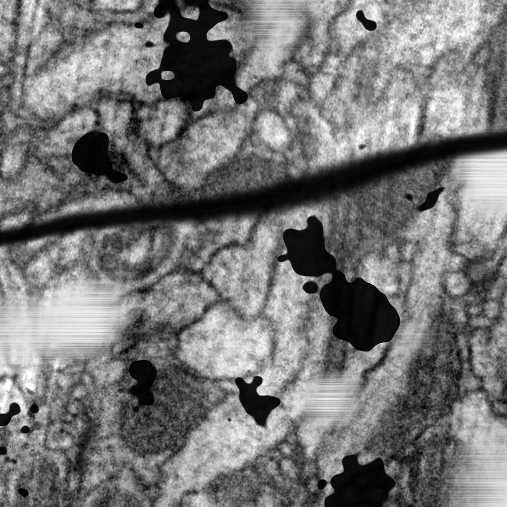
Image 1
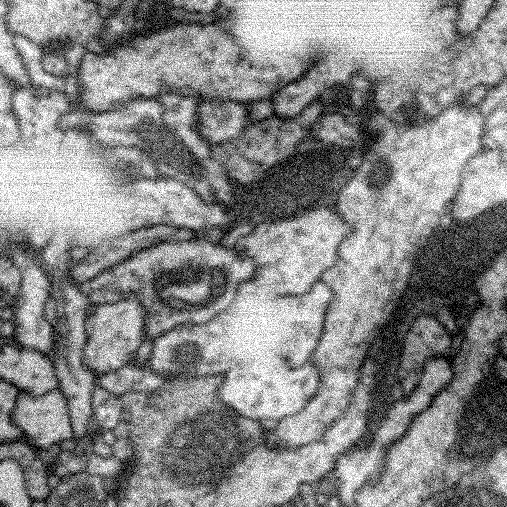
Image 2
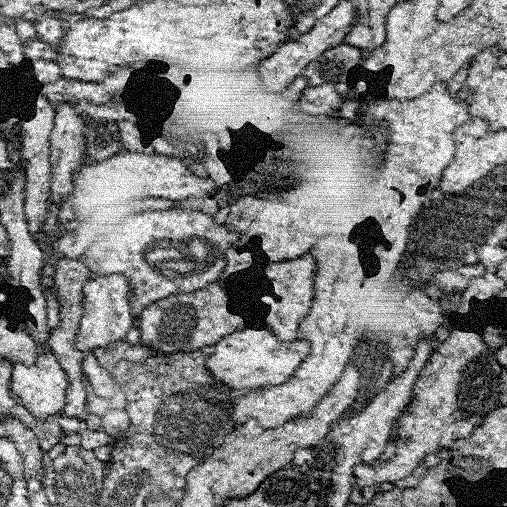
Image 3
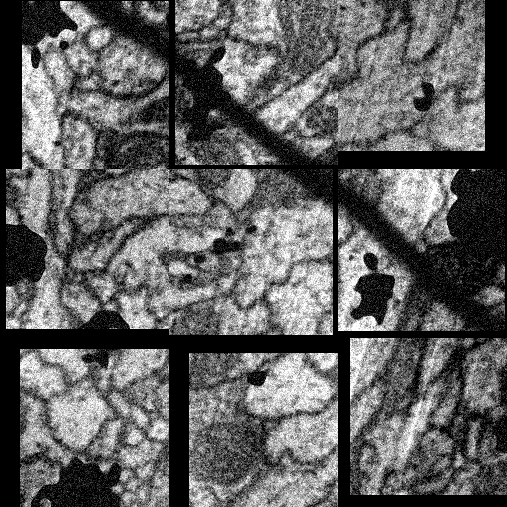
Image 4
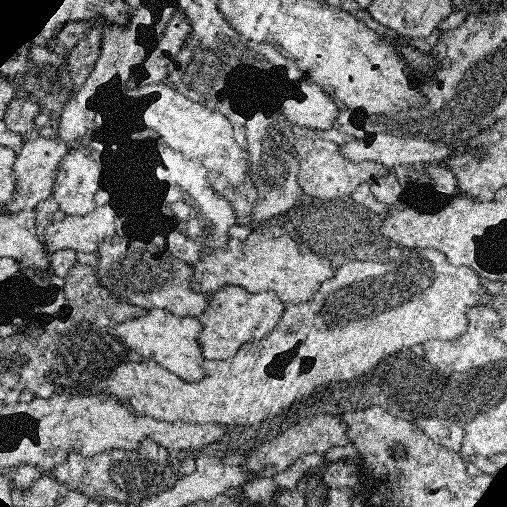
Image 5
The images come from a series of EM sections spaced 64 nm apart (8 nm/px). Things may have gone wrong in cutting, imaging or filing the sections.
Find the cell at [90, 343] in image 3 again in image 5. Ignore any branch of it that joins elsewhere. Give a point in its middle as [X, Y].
[80, 234]

